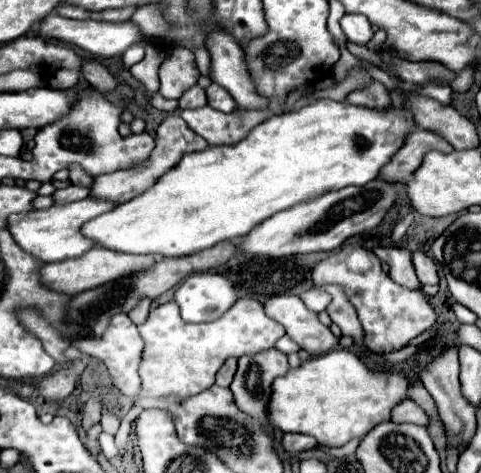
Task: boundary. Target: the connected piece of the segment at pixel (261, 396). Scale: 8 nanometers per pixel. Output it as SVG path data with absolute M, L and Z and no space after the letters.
M275 348L255 356L241 356L237 374L231 382L233 398L243 412L249 412L259 424L269 424L267 404L271 400L271 384L277 376L287 374L287 356Z

